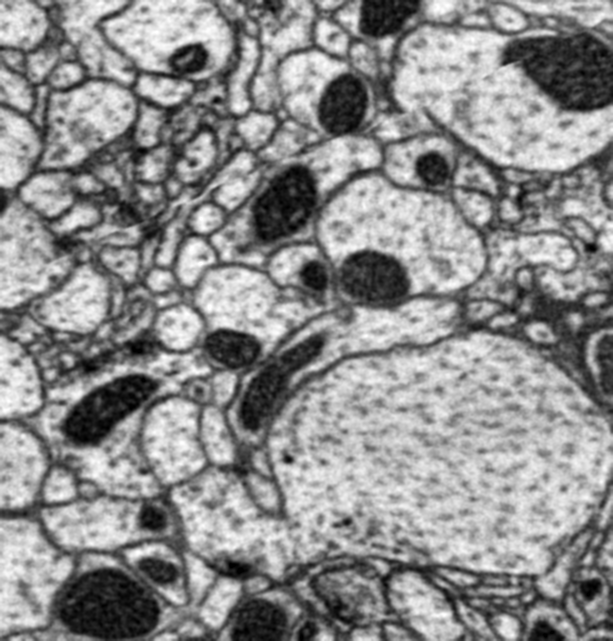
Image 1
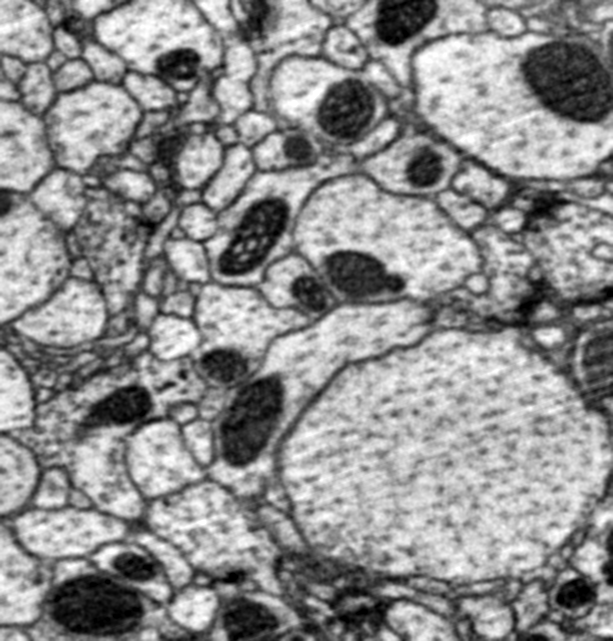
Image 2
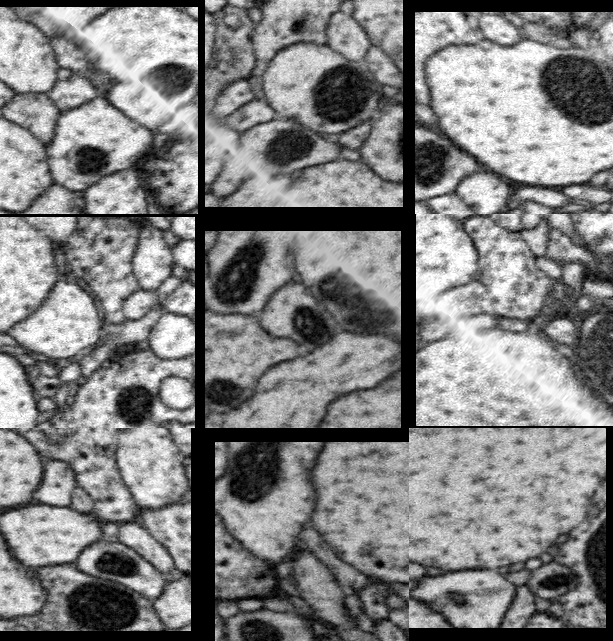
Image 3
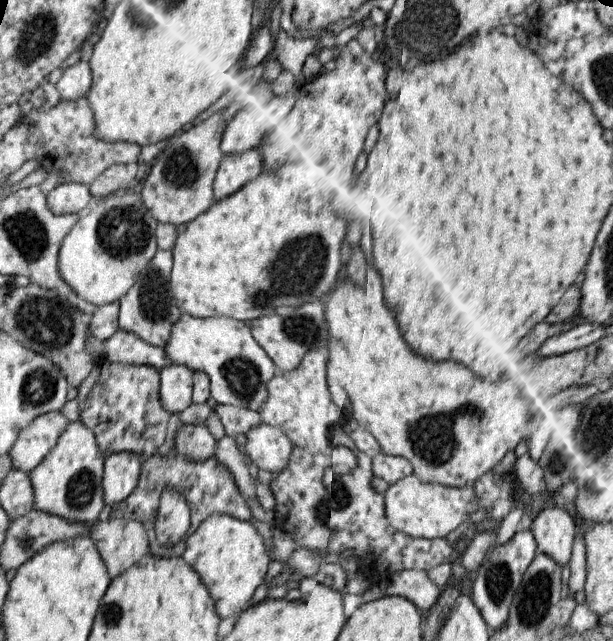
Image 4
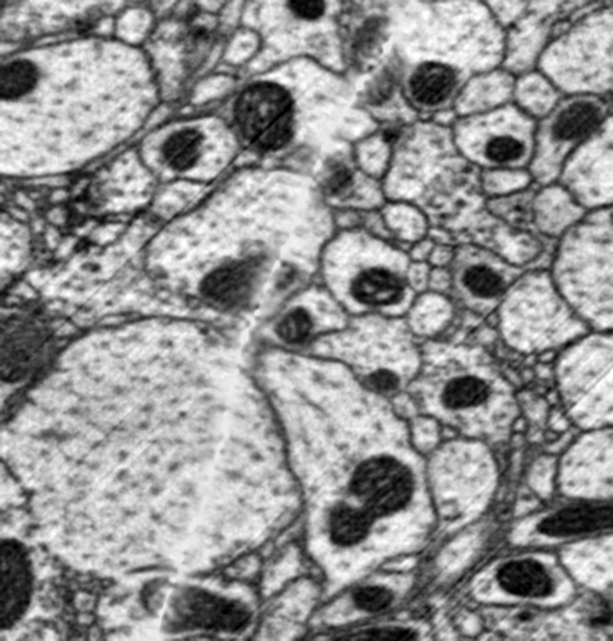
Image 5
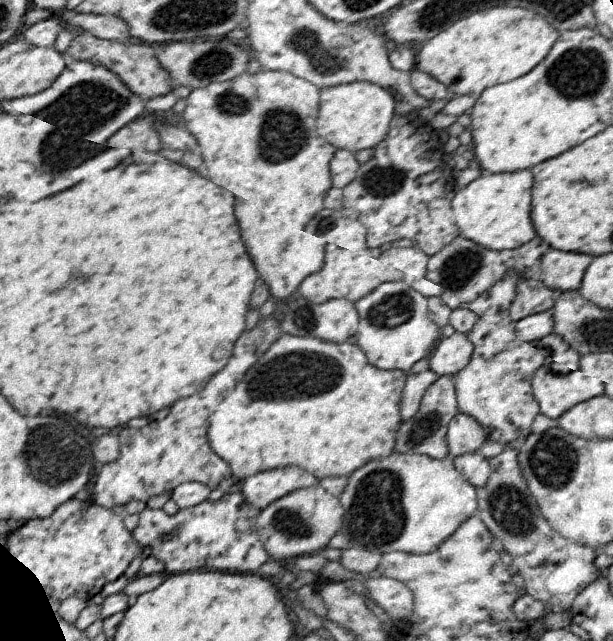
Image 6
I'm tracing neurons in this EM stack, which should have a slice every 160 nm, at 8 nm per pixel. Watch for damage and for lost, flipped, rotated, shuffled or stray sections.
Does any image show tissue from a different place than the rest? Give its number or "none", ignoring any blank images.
none

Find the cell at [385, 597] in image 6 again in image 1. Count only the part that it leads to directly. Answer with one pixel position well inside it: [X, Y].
[327, 34]

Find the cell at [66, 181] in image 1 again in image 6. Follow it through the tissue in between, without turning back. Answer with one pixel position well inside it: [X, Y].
[562, 270]

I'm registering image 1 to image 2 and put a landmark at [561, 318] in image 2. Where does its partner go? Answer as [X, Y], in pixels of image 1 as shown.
[560, 314]

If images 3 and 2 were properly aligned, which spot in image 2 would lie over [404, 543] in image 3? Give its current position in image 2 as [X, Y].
[388, 524]

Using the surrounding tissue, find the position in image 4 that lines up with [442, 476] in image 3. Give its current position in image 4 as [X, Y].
[505, 225]

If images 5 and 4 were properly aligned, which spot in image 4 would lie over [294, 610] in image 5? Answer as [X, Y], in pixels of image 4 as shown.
[572, 376]

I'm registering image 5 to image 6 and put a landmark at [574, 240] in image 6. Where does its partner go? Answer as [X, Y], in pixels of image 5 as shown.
[584, 240]

